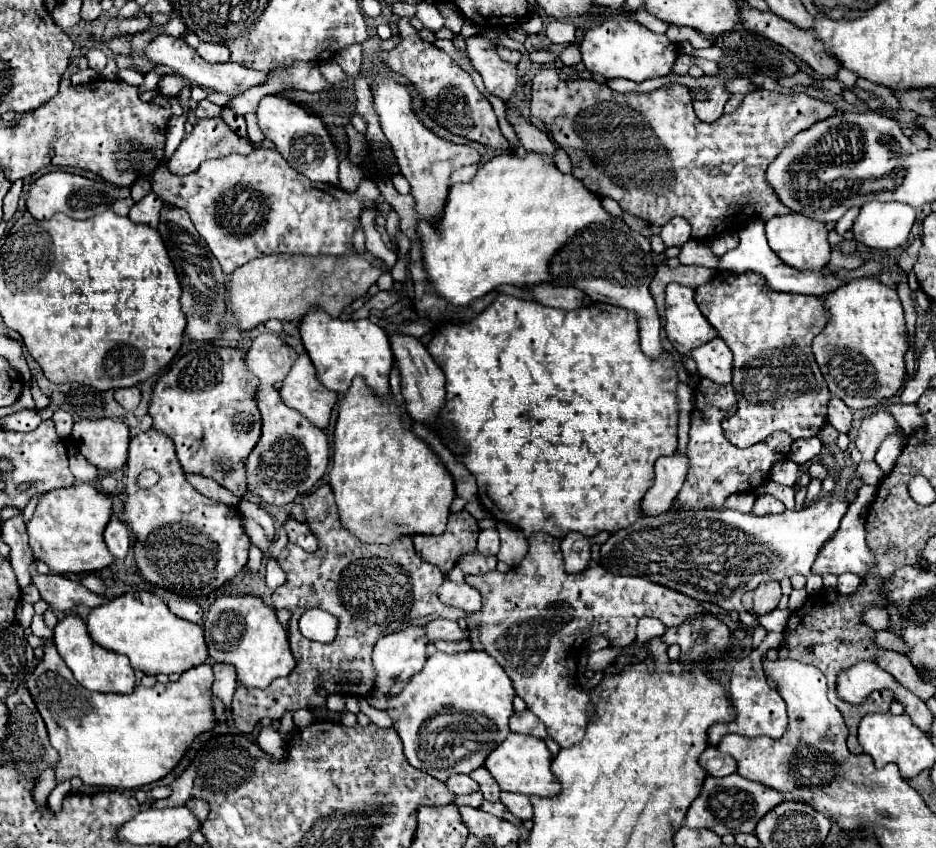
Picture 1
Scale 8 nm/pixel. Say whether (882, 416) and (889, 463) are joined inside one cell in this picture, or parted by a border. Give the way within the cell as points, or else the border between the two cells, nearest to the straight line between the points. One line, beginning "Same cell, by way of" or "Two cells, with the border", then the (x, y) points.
Two cells, with the border (874, 461), (875, 455), (883, 441), (889, 435), (901, 431)

